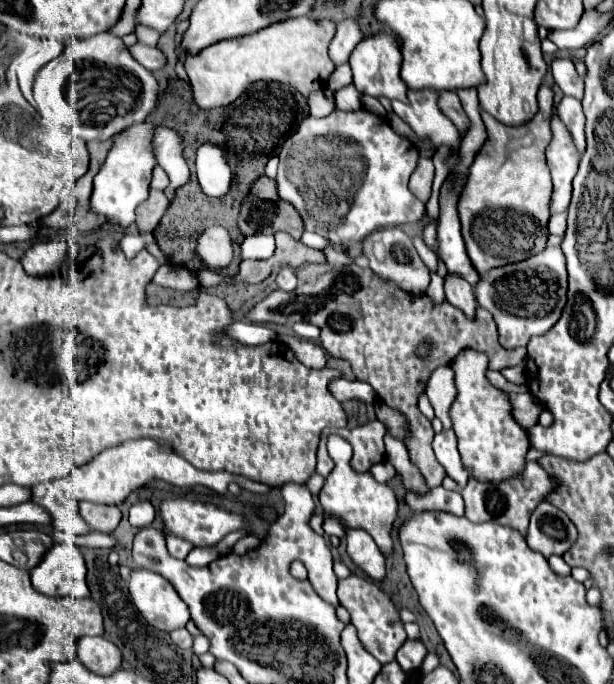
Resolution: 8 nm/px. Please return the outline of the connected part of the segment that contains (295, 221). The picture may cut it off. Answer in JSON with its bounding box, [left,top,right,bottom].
[239,176,305,240]

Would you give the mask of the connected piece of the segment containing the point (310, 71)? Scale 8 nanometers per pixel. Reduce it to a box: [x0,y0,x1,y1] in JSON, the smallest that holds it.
[185,18,335,110]

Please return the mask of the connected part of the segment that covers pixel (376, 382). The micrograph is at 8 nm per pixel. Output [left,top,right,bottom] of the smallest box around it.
[249,264,527,488]

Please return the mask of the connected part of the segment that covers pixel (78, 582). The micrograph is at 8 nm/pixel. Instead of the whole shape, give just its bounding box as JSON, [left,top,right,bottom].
[31,544,89,598]

